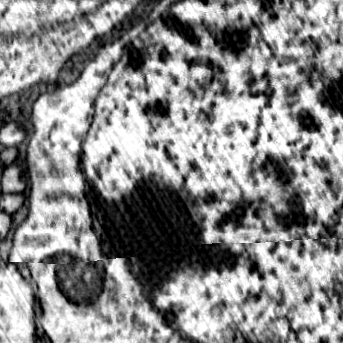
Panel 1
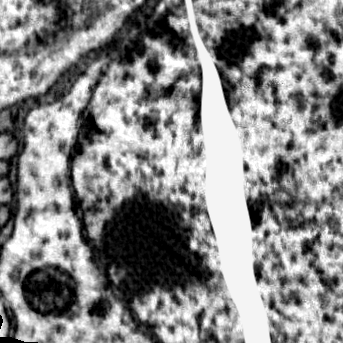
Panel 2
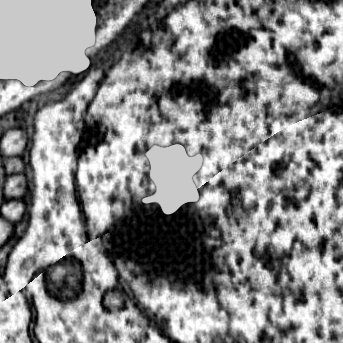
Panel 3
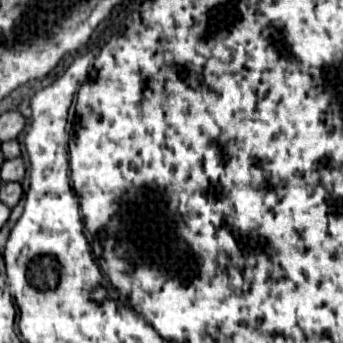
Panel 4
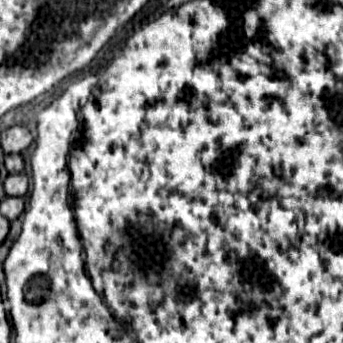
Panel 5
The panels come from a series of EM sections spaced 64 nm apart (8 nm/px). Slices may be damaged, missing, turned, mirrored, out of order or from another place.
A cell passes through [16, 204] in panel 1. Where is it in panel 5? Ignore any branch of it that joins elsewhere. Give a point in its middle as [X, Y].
[11, 207]

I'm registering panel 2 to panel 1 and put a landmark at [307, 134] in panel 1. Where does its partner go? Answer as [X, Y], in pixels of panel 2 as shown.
[318, 138]

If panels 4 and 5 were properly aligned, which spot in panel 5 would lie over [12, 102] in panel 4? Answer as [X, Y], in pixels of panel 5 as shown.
[14, 119]

